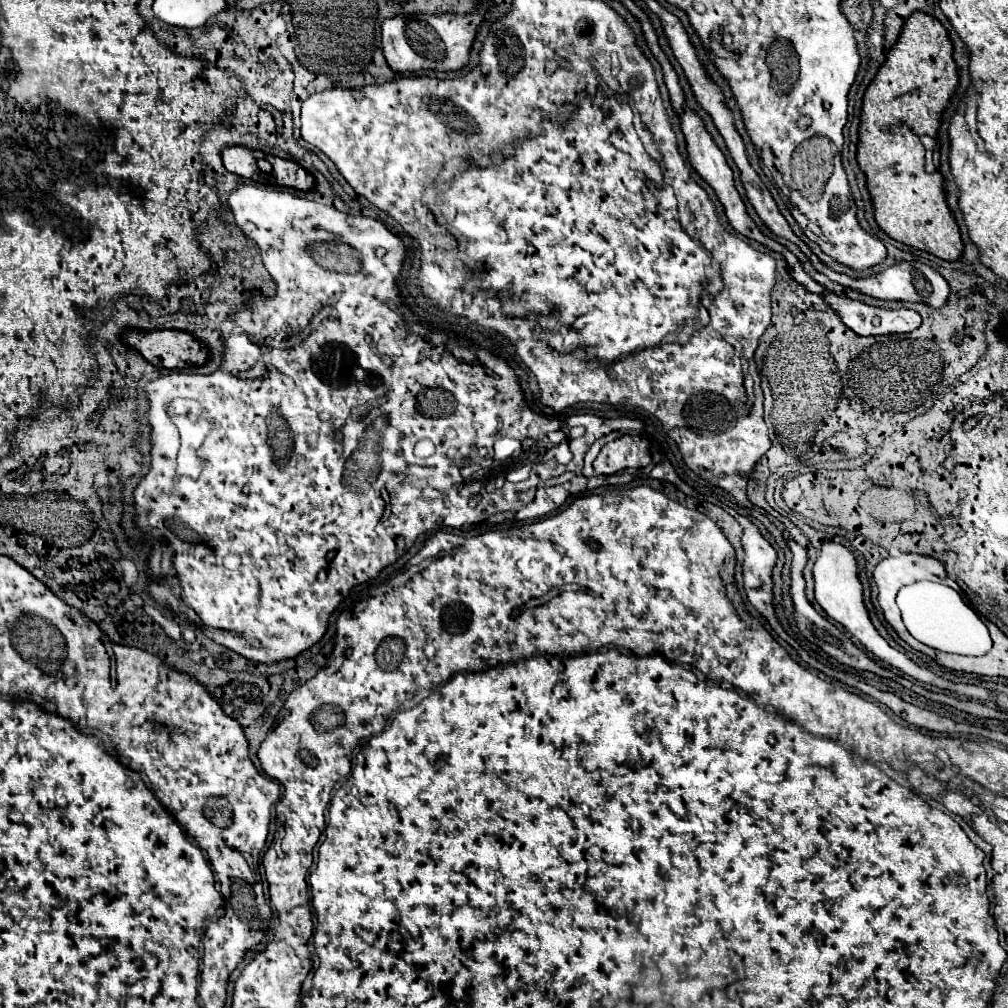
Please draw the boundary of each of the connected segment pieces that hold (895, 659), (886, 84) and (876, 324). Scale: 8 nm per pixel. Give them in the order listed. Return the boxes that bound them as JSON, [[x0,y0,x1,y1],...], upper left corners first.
[[814,543,986,701],[856,13,962,261],[836,295,922,337]]

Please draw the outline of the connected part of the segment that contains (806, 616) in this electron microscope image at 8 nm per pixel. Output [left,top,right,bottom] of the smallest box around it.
[786,539,888,675]

